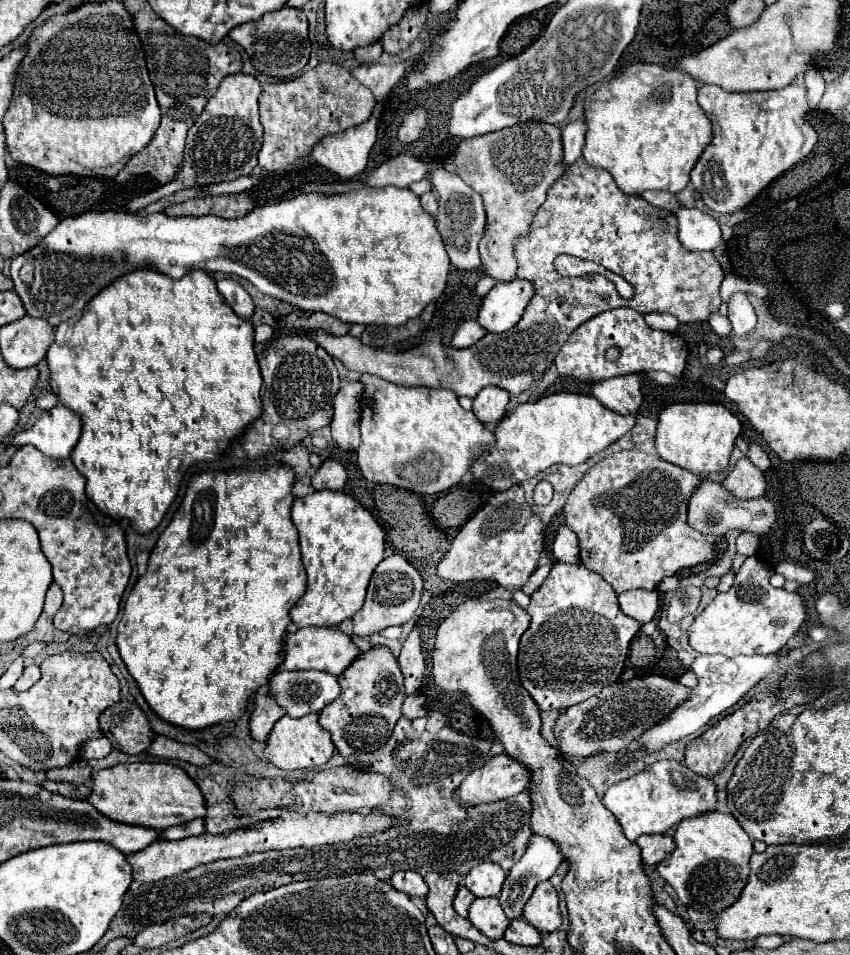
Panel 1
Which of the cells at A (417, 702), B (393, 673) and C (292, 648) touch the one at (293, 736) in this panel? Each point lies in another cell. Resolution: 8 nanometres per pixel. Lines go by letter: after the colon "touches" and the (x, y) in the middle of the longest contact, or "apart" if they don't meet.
A: apart
B: touches (327, 730)
C: apart

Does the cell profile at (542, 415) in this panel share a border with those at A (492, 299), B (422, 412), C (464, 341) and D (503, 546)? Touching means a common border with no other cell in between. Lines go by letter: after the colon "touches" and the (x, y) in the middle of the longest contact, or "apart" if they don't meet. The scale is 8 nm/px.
A: apart
B: touches (486, 452)
C: apart
D: touches (505, 489)

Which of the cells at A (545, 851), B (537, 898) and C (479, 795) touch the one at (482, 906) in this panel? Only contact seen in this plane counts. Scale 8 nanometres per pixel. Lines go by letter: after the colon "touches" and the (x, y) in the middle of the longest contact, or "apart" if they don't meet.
A: touches (502, 910)
B: apart
C: apart

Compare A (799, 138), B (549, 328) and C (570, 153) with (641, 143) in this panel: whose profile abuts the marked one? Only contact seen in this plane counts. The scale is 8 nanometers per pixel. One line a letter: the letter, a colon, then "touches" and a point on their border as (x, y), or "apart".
A: touches (711, 130)
B: touches (611, 176)
C: touches (584, 135)

